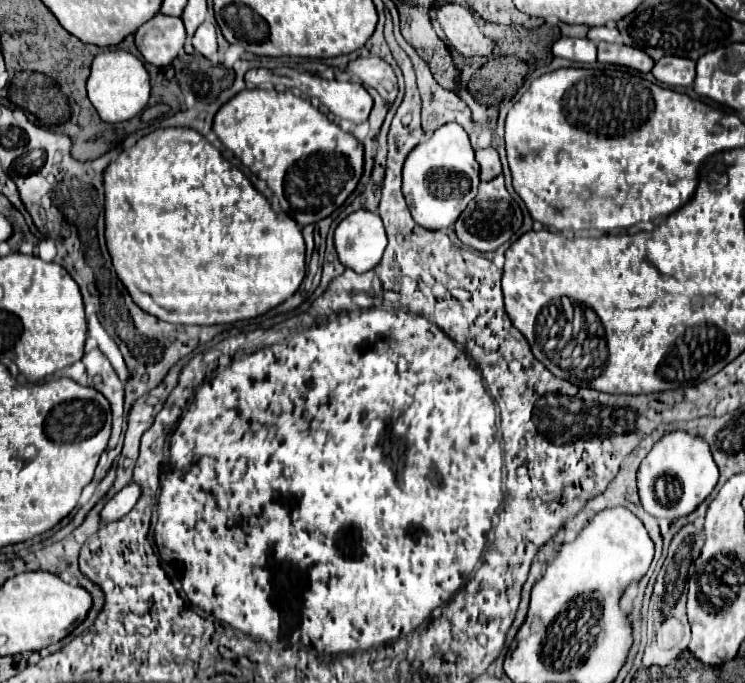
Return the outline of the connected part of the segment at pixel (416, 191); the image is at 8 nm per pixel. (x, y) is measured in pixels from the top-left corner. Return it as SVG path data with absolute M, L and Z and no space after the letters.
M446 123L440 129L434 131L434 135L430 139L424 139L408 157L404 163L404 171L402 171L402 191L408 203L408 209L414 217L414 221L426 229L448 229L450 225L454 225L454 221L458 219L458 215L462 213L462 209L474 199L476 189L478 189L478 163L474 159L474 151L470 147L470 139L466 135L466 131L458 125L458 123Z

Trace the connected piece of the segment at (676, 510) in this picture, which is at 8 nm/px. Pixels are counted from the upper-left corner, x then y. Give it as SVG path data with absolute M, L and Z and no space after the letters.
M686 431L664 435L644 457L638 469L638 493L642 507L658 519L664 517L674 521L690 515L712 493L716 483L718 471L710 455L710 447L706 447L704 439Z

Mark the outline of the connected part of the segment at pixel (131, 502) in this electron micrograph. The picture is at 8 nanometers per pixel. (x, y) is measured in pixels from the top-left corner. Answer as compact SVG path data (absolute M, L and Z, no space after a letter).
M128 483L118 495L114 495L104 509L100 511L100 521L102 523L110 523L110 521L118 521L120 517L124 517L128 511L132 511L132 507L136 505L140 497L140 487L136 483Z

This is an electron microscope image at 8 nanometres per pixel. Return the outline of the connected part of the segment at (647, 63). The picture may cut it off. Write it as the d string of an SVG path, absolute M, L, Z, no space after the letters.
M604 41L598 43L598 61L608 65L624 65L642 73L648 73L654 65L654 61L646 53L634 47L626 47L620 43L604 43Z

